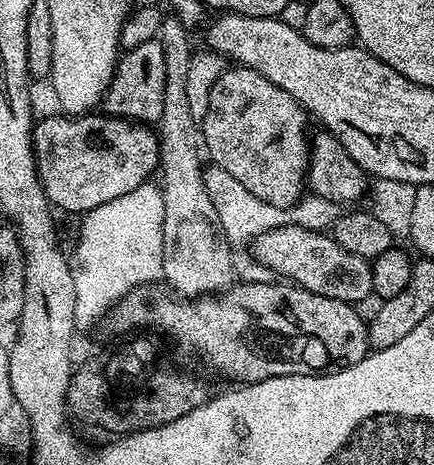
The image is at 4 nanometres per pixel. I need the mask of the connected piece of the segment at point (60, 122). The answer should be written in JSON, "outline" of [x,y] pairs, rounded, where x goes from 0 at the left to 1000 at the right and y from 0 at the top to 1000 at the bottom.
{"outline":[[[207,247],[131,249],[101,254],[74,277],[88,383],[108,432],[127,452],[194,462],[240,437],[258,437],[258,428],[276,428],[276,419],[295,419],[313,402],[339,396],[353,372],[357,378],[366,361],[366,288],[353,275],[256,247],[235,247],[235,254]]]}

